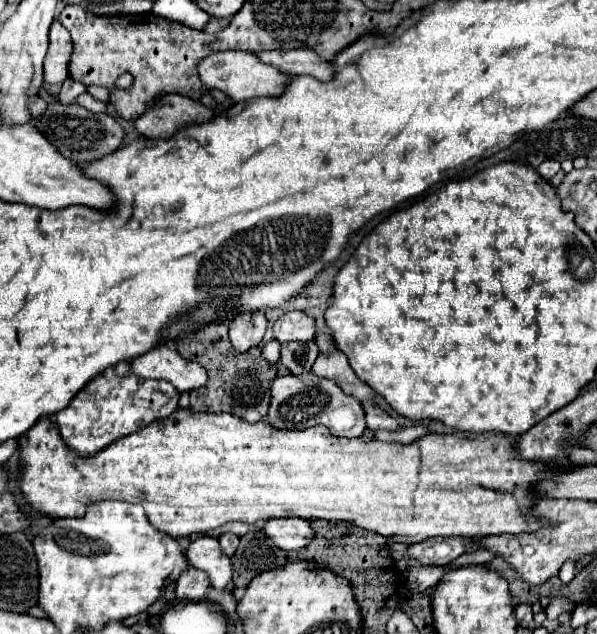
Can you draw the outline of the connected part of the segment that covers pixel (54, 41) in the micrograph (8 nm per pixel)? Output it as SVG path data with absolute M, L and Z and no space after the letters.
M53 20L49 30L49 50L45 56L45 82L47 84L61 84L69 78L67 64L71 56L73 44L67 28L59 24L59 20Z

